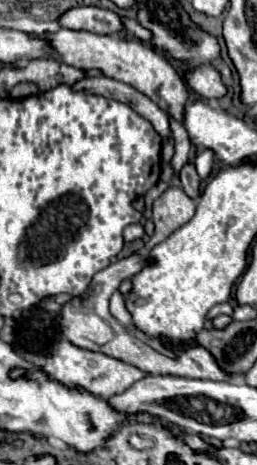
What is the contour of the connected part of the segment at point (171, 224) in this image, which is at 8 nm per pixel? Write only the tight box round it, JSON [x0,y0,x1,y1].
[148,187,196,247]

